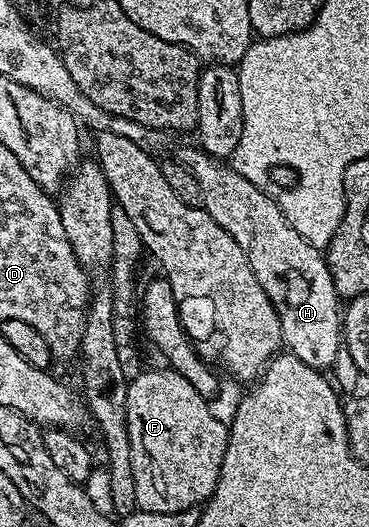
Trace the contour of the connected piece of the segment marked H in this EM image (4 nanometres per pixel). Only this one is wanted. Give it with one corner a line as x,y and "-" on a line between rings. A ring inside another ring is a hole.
191,146
176,154
177,161
196,176
196,184
200,184
202,193
202,209
209,212
212,220
216,220
216,224
220,224
220,228
224,228
224,232
228,232
228,236
232,236
248,256
248,264
252,272
256,272
260,288
268,292
280,316
285,349
304,360
304,364
323,372
329,371
338,353
343,353
344,339
340,296
334,287
325,253
308,244
308,240
288,224
277,201
271,195
269,198
259,183
244,180
244,176
235,172
233,165

